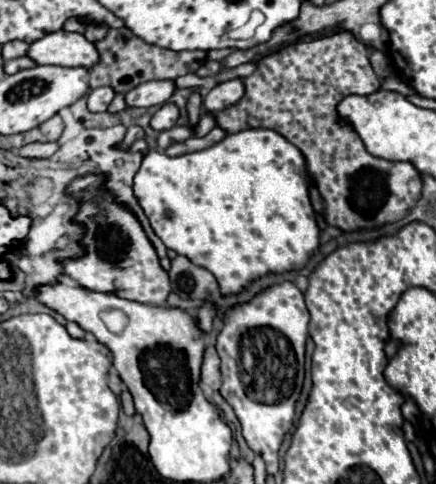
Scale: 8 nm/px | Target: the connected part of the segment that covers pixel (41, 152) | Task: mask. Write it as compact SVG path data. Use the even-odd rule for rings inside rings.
M51 141L51 143L29 143L29 145L23 145L19 149L19 155L21 157L45 159L45 157L51 157L57 149L59 149L59 143L55 143L55 141Z

